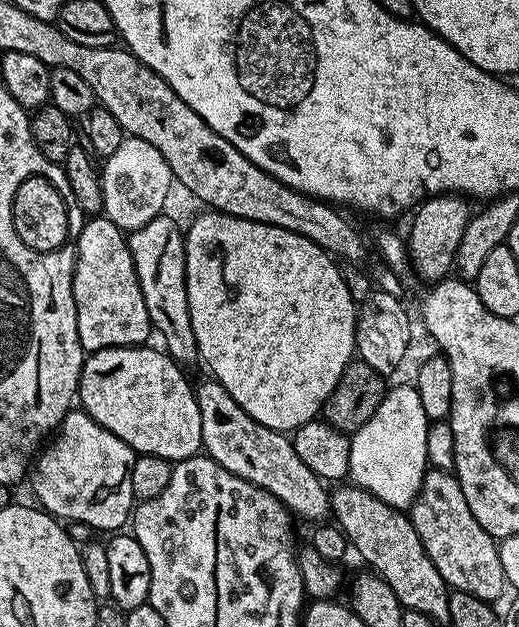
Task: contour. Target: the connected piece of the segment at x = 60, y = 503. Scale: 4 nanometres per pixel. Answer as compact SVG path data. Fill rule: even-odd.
M71 409L62 418L62 423L58 426L53 438L41 448L40 454L33 464L32 479L34 475L34 495L38 498L37 506L59 521L83 523L94 527L95 532L98 533L102 533L102 531L106 531L105 533L117 532L119 529L125 528L122 527L125 523L127 526L136 506L132 493L132 465L135 458L136 452L127 443L120 441L120 437L116 437L116 433L108 433L108 429L104 429L104 425L92 421L88 412Z

